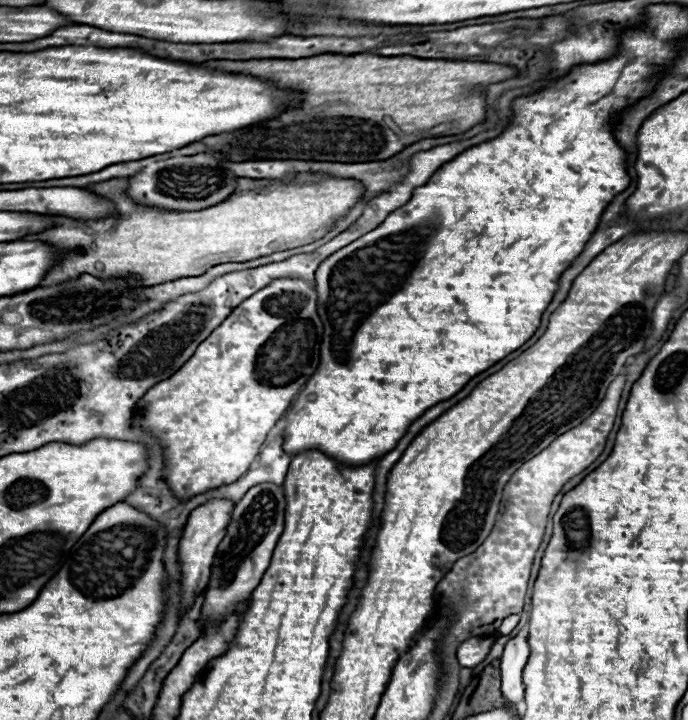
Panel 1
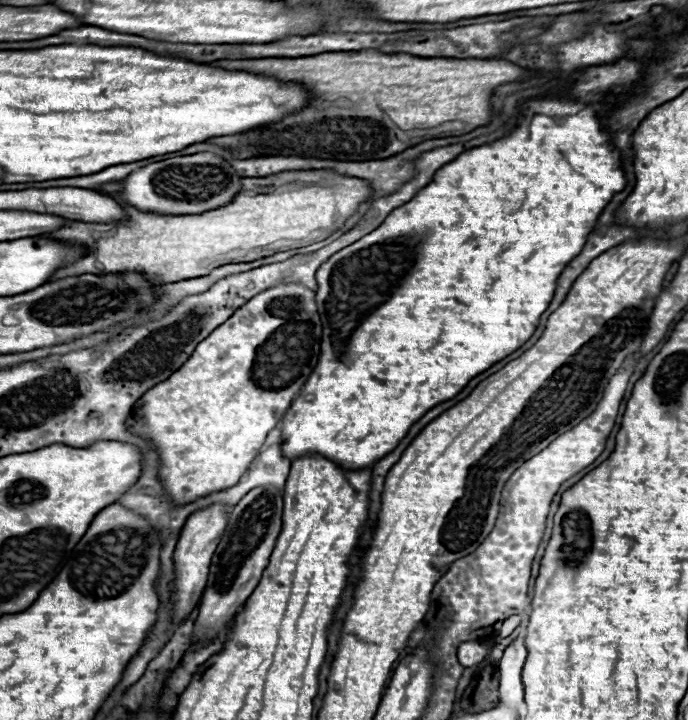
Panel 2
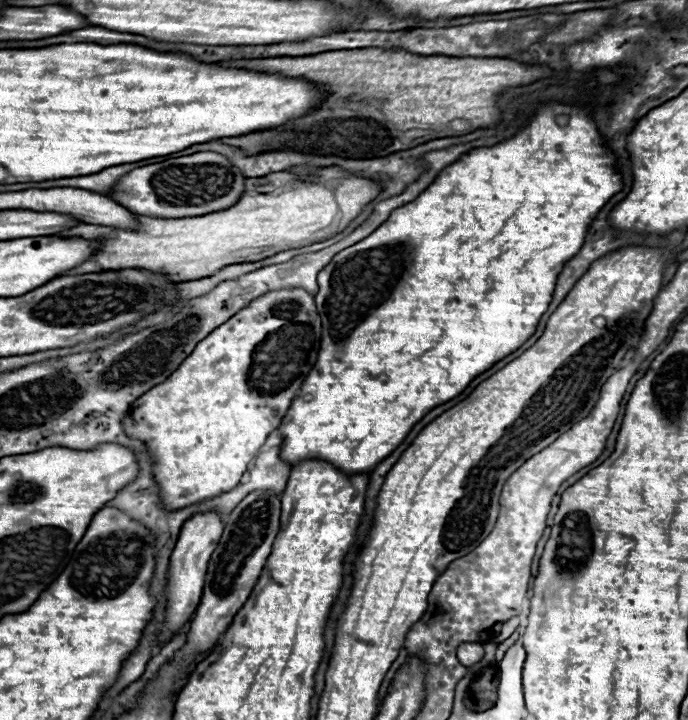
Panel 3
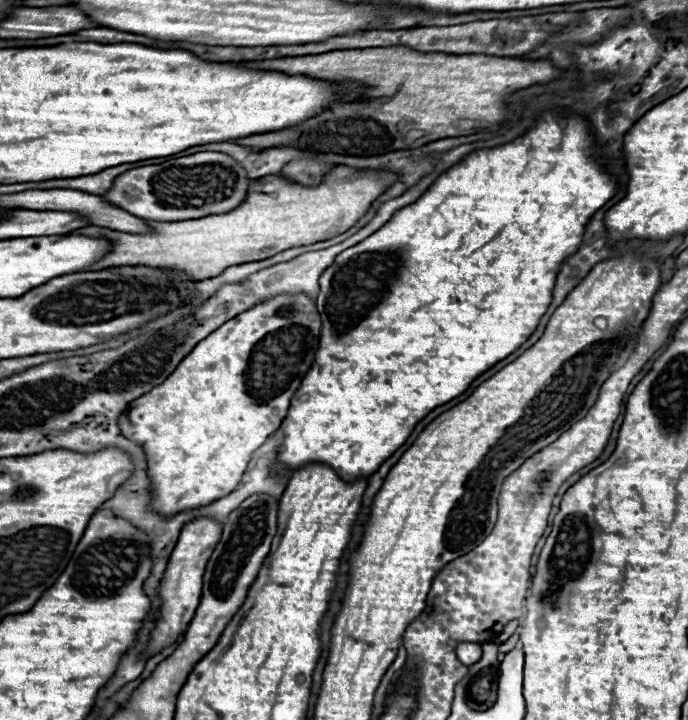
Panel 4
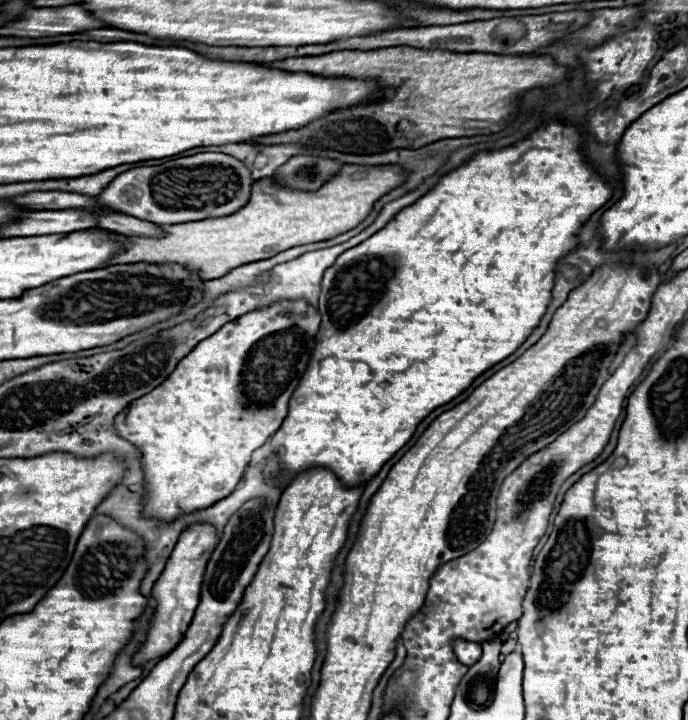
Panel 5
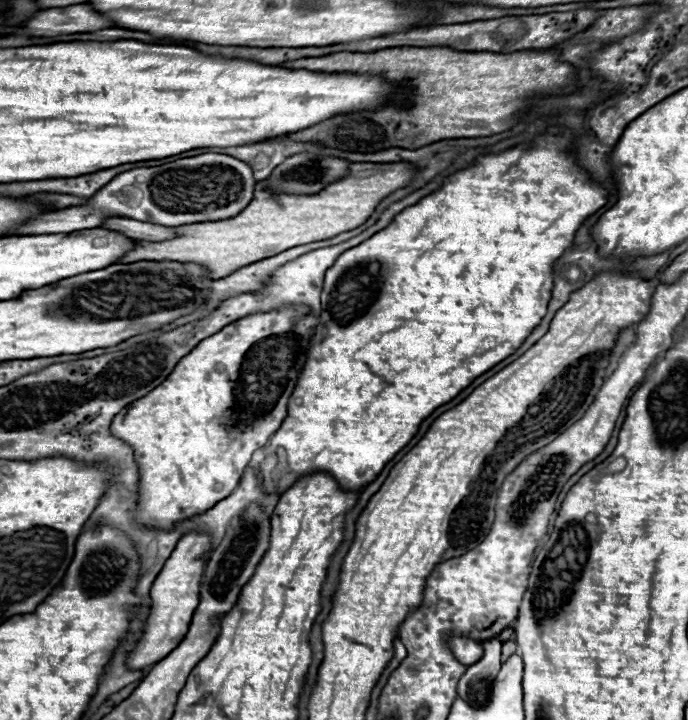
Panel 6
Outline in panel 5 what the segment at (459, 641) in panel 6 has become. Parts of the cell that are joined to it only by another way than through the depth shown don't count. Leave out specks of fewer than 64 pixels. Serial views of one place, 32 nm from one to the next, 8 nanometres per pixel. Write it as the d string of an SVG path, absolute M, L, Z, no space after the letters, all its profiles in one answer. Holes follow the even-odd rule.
M458 640L458 642L454 642L454 654L462 664L470 666L470 664L476 664L480 660L482 646L478 642L466 642L466 640L462 642L462 640Z

